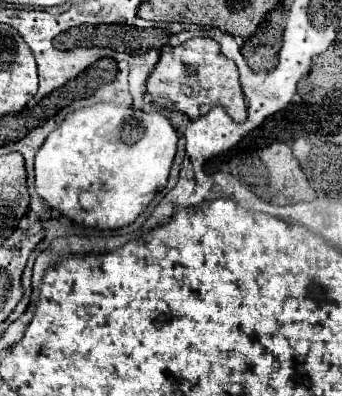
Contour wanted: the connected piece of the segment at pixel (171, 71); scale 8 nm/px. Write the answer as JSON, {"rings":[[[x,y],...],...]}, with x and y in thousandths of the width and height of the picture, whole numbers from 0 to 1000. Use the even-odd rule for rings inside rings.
{"rings":[[[567,93],[509,124],[480,124],[427,205],[427,235],[439,235],[456,270],[526,280],[556,301],[591,295],[620,270],[649,270],[690,311],[713,311],[719,301],[719,255],[702,225],[696,174],[643,134],[637,109],[608,93]]]}

